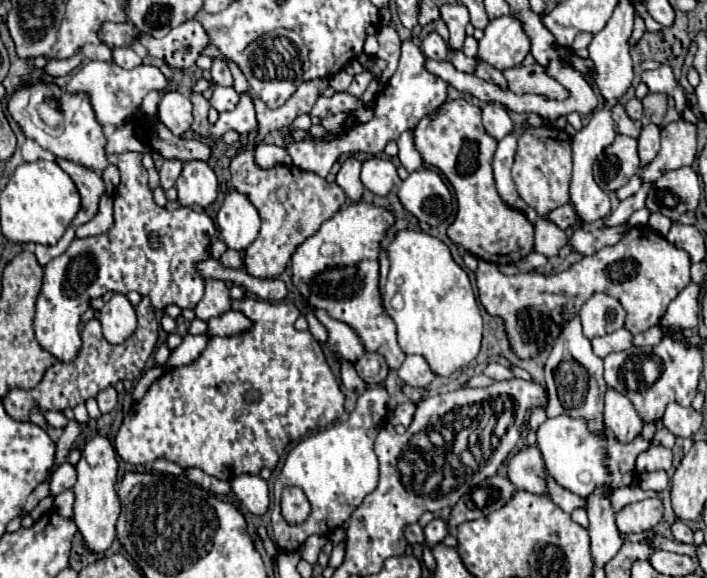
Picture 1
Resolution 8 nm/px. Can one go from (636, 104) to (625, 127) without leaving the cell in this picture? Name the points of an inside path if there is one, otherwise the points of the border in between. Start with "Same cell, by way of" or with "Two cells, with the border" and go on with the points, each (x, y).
Two cells, with the border (624, 103), (628, 117), (630, 117), (630, 119), (633, 119), (636, 123), (638, 123)

